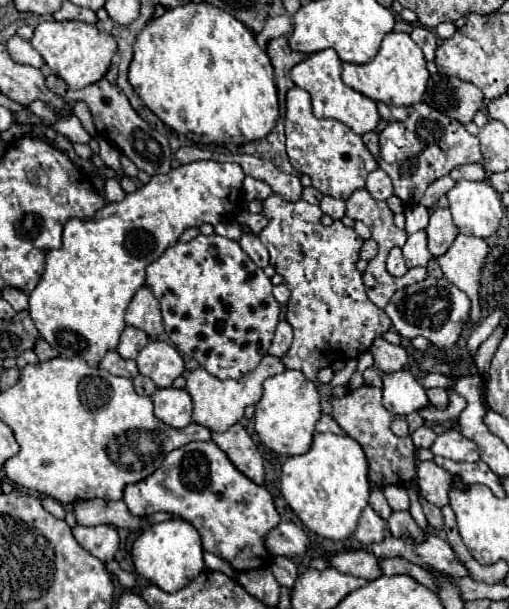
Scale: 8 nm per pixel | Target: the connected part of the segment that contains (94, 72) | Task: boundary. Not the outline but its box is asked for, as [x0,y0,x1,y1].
[30,21,116,89]

